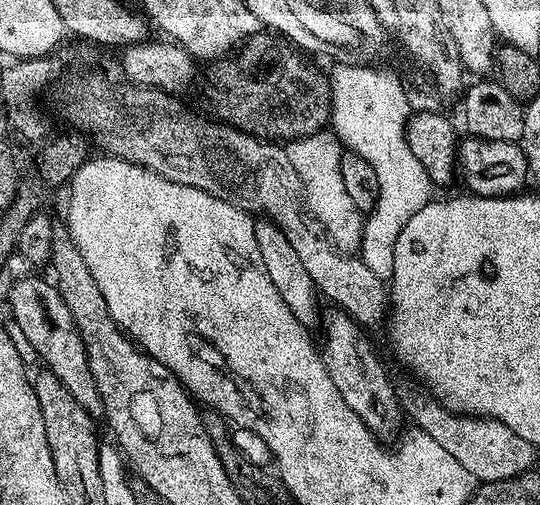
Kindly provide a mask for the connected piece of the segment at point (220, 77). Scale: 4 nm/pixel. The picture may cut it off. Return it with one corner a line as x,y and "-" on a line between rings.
261,30
247,37
235,50
211,61
207,65
212,75
212,85
208,88
208,104
223,123
243,128
261,140
287,142
325,131
328,119
334,116
334,84
311,64
283,36
271,31

